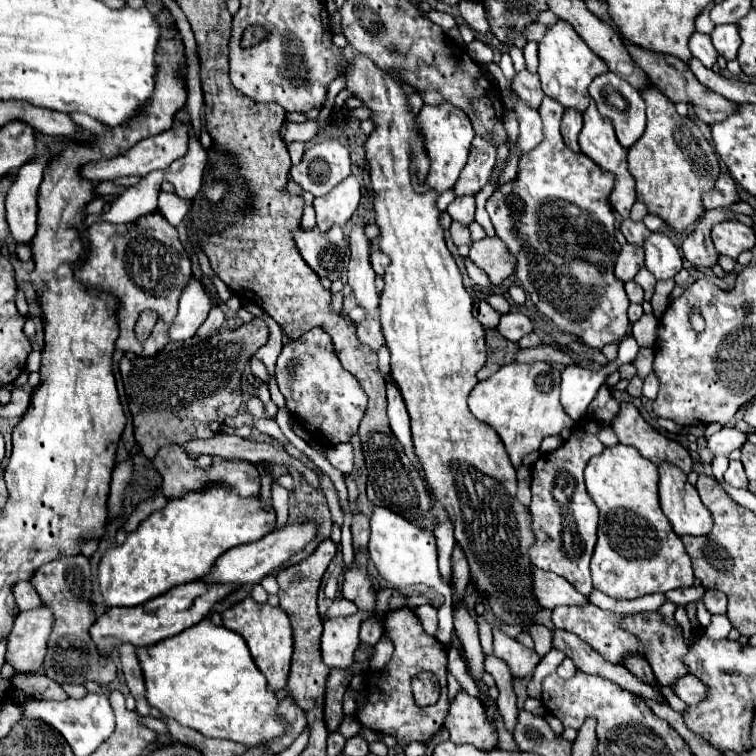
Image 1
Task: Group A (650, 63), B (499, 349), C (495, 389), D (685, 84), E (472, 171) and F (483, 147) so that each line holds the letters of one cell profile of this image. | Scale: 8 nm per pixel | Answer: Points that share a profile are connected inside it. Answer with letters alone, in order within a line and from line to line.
A D
B
C
E F

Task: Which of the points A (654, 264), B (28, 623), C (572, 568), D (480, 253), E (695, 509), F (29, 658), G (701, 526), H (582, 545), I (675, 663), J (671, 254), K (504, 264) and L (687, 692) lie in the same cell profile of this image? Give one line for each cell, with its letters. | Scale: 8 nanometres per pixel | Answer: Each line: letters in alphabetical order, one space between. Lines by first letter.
A J
B F
C H
D K
E G
I
L

